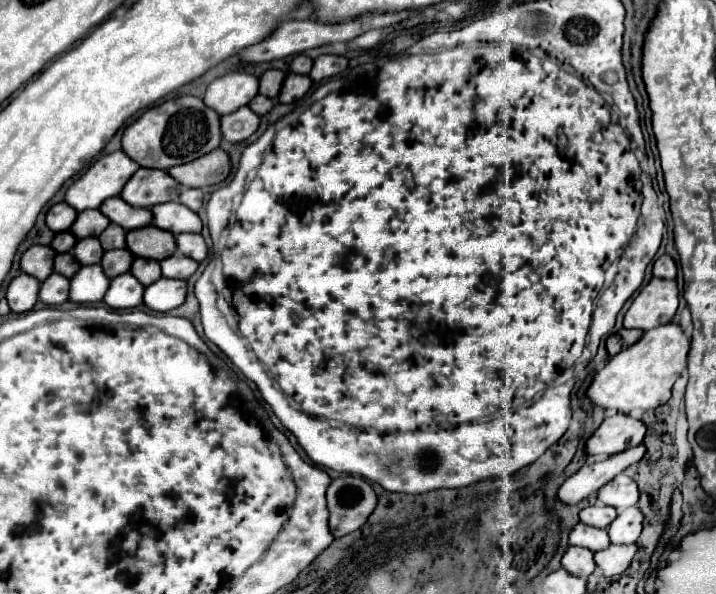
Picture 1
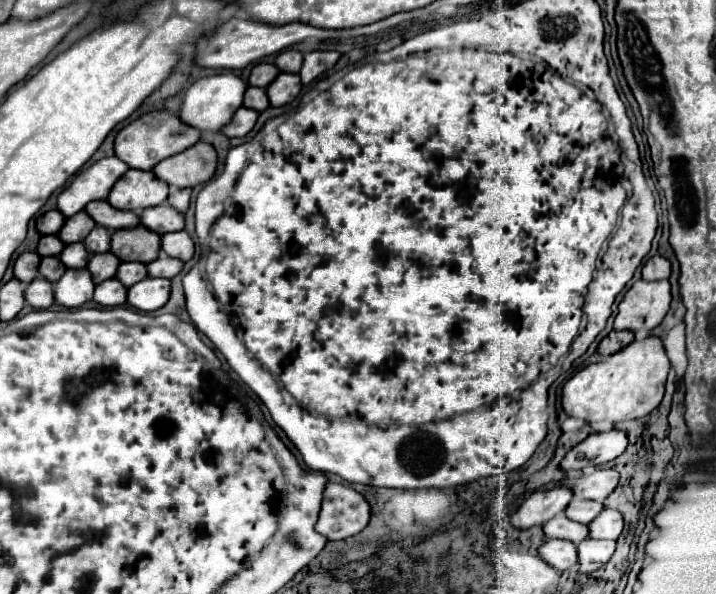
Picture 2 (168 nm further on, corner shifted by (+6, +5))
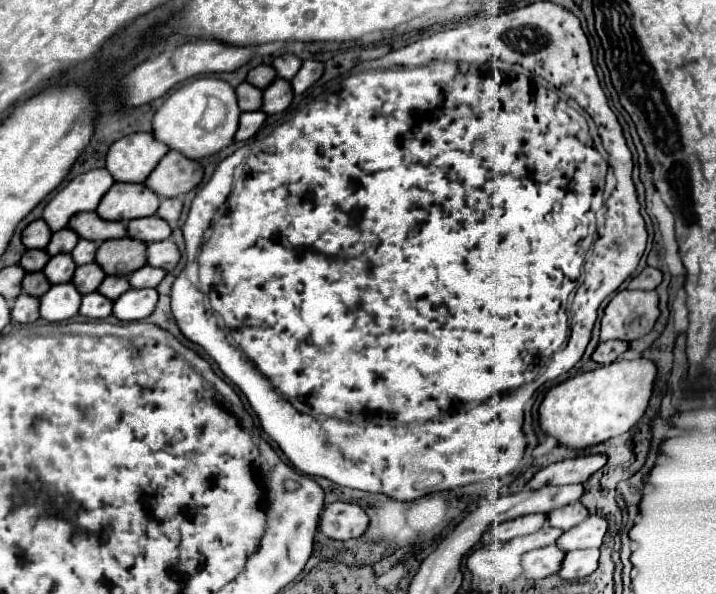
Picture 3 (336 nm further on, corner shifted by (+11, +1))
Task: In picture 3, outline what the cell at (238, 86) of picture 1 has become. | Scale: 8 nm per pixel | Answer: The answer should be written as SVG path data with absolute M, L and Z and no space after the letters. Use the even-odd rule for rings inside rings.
M201 77L191 81L189 85L183 85L181 89L177 89L175 93L171 93L165 103L155 111L151 125L153 125L153 137L159 143L165 143L169 149L173 151L181 151L181 155L185 155L187 159L203 159L209 155L219 153L223 147L233 143L233 137L237 133L239 127L239 107L237 107L237 97L235 91L229 83L221 81L221 79L211 79L211 77ZM209 97L215 97L219 101L223 101L229 107L227 119L221 127L217 127L215 131L207 131L199 125L201 115L205 111L205 103Z

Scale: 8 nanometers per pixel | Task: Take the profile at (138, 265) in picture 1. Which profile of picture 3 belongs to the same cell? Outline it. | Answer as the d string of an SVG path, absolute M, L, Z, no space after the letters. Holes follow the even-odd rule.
M105 277L105 281L99 285L99 293L105 295L107 299L115 301L119 295L123 295L125 291L129 291L131 285L127 281L127 277Z

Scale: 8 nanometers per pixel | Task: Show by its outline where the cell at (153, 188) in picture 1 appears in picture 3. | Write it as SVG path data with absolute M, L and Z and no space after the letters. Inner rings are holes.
M115 183L101 199L99 207L95 209L95 213L105 219L105 221L121 221L121 223L129 223L131 219L139 219L139 217L151 217L155 215L155 211L159 209L159 197L145 187L143 183Z

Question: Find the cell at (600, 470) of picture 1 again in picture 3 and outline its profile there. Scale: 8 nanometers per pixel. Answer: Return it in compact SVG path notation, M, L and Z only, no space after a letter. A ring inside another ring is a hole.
M523 515L505 523L495 523L491 527L491 533L495 535L497 541L511 541L513 537L539 531L545 525L545 521L547 521L545 515Z

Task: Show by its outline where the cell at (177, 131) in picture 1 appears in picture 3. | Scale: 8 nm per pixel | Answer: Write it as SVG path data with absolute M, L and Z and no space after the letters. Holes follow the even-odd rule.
M133 133L109 147L105 167L119 183L143 183L167 151L169 147L157 143L151 133Z

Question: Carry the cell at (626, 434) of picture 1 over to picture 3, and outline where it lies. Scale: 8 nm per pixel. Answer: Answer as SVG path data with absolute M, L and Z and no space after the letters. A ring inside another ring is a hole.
M585 455L575 459L565 459L537 471L527 483L529 489L541 489L545 485L573 485L585 483L595 471L605 465L605 455Z

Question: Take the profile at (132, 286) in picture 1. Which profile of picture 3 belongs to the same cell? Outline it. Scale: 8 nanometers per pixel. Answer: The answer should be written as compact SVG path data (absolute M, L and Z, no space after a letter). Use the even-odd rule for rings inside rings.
M95 291L81 299L79 315L87 317L87 319L105 319L111 315L111 307L113 307L113 301L105 299L101 293Z

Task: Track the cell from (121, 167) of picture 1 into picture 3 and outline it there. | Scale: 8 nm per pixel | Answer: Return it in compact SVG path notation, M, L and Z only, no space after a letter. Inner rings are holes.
M93 169L81 177L73 177L45 207L43 221L51 231L59 231L67 221L81 211L95 211L101 197L113 185L113 177L107 169Z

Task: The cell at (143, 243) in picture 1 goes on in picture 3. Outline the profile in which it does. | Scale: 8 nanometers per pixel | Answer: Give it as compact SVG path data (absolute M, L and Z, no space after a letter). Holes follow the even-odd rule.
M129 237L103 241L97 249L95 263L105 275L127 277L147 263L147 245Z

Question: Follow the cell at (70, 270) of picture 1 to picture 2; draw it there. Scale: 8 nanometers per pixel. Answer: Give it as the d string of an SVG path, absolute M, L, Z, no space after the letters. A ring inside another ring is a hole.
M42 257L38 271L40 271L40 275L42 275L44 279L56 283L56 281L64 275L66 267L64 267L64 263L62 263L58 257Z

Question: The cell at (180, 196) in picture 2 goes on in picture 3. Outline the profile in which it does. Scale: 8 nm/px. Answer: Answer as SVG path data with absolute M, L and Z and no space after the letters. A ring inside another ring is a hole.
M179 197L161 199L161 207L157 209L157 217L161 217L167 223L175 223L179 219L179 215L181 215L181 207L183 207L183 201Z

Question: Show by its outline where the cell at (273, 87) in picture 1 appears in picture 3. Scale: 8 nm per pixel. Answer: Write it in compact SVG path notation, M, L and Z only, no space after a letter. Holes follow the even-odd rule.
M257 65L257 67L253 67L249 71L247 81L251 85L255 85L257 89L265 89L265 87L269 87L273 83L275 77L277 77L277 71L271 65Z

